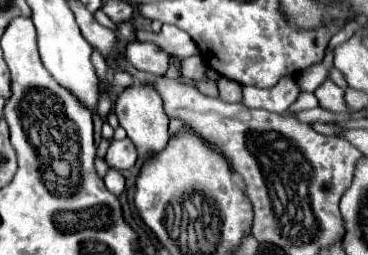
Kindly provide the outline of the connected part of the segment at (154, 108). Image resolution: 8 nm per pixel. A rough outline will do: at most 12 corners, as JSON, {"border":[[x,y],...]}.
{"border":[[131,85],[115,115],[141,159],[165,149],[169,117],[153,87]]}

